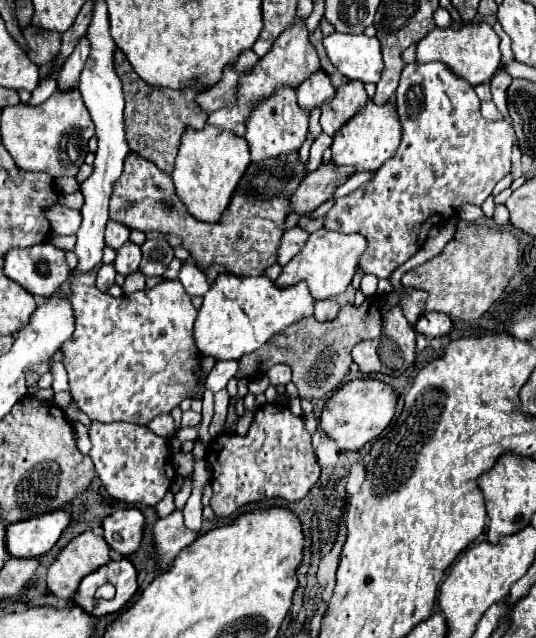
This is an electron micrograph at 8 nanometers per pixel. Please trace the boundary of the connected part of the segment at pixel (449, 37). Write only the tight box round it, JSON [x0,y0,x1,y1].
[415,21,501,87]

